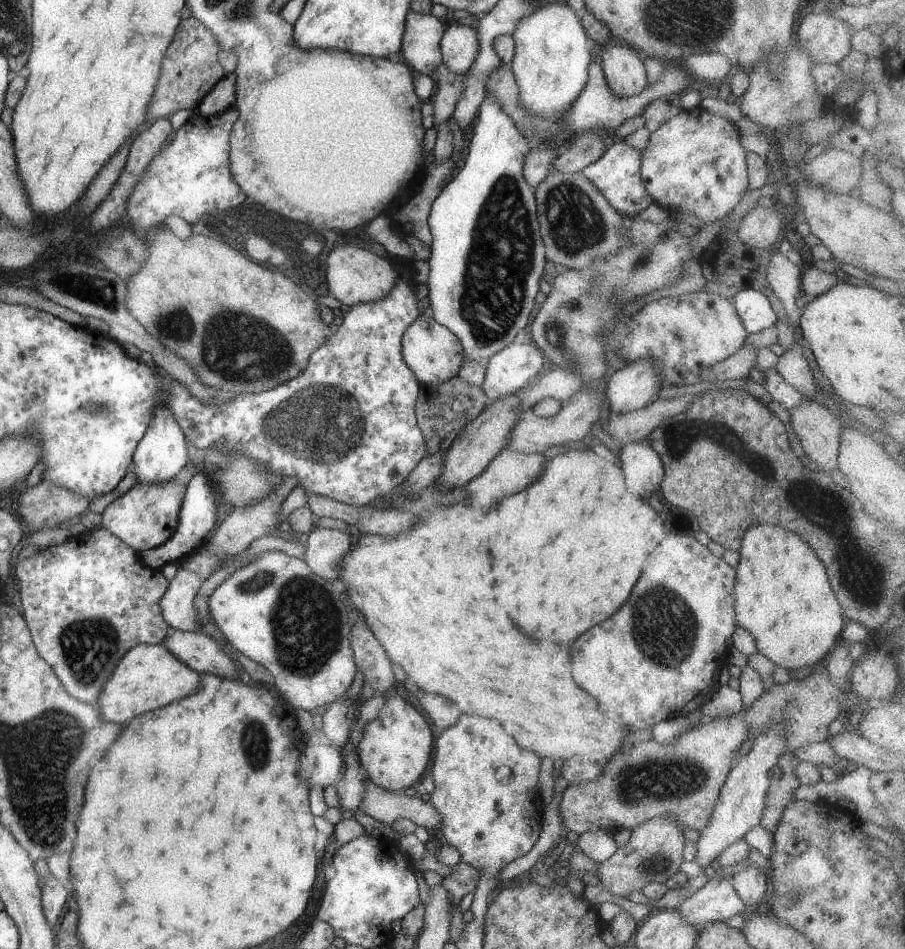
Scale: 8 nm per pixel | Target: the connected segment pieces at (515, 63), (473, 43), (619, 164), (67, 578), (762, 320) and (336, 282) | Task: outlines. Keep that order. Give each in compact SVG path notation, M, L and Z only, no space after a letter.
M567 2L548 3L532 11L532 14L524 15L524 18L517 22L516 30L511 35L515 40L515 55L509 65L517 80L521 105L531 113L564 124L561 118L566 111L569 111L569 106L572 106L584 88L589 77L588 67L592 60L590 52L586 49L587 34L579 14L575 13Z
M452 24L441 38L443 63L456 74L466 74L479 53L477 30L469 25Z
M625 140L612 144L604 154L580 171L604 195L604 198L621 215L637 216L653 203L641 177L641 152L632 148Z
M95 527L71 536L60 545L37 547L30 556L13 564L19 582L16 587L24 608L23 617L31 629L40 656L55 670L66 692L82 702L96 703L116 665L133 646L140 643L160 645L172 631L159 605L169 580L161 570L141 565L137 551L106 527Z
M740 289L732 301L748 334L770 328L778 320L768 298L759 290Z
M337 242L327 258L329 294L352 307L360 303L382 301L397 283L397 270L392 263L393 260L388 255L380 256L376 252L368 252L351 245L342 246L342 242Z

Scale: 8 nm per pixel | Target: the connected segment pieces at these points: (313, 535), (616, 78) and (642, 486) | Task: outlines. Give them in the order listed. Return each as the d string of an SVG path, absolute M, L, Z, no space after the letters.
M314 528L304 537L308 544L303 559L312 572L323 579L337 578L337 562L349 551L350 533L340 529Z
M614 39L600 52L609 89L618 98L635 97L647 87L644 57L636 48Z
M647 439L622 446L619 458L625 474L625 486L630 493L647 500L652 492L656 493L661 488L664 465Z

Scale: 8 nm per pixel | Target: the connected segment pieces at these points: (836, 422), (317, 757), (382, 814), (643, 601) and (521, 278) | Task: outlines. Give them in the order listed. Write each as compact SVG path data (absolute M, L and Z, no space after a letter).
M816 401L801 402L789 412L791 424L801 440L805 454L814 460L823 472L838 469L841 417Z
M332 744L304 746L298 775L305 778L309 790L314 786L325 789L330 784L336 784L344 771L345 762L340 750Z
M366 779L365 797L359 808L389 825L394 821L408 820L433 832L443 824L443 816L423 794L415 797L396 794L396 791L383 789Z
M667 534L654 552L656 552L654 558L646 558L644 568L642 568L642 576L636 582L628 602L624 602L624 606L612 618L590 628L572 644L572 670L574 670L574 680L578 682L578 686L588 690L588 694L592 694L598 700L600 710L604 710L608 714L608 718L620 718L622 720L620 726L628 726L630 730L642 730L642 728L654 726L656 722L665 721L673 716L692 713L710 700L719 689L719 683L714 677L716 672L728 665L727 655L730 648L726 645L726 640L737 627L734 594L736 570L732 566L728 565L723 558L714 556L707 546L688 535Z
M488 94L479 108L478 116L473 122L472 136L468 144L468 156L464 166L454 176L454 178L440 191L434 200L429 214L429 225L433 236L431 242L431 257L428 260L429 275L426 286L429 288L428 302L430 302L430 314L436 322L443 324L451 330L462 343L465 359L489 359L493 354L508 346L516 338L516 334L531 322L532 308L536 301L536 294L540 290L540 279L545 277L544 264L547 258L544 256L546 248L542 242L541 226L537 215L537 202L535 199L535 189L533 189L523 175L525 156L529 153L529 139L525 137L514 124L514 121L502 110L501 104L497 103Z

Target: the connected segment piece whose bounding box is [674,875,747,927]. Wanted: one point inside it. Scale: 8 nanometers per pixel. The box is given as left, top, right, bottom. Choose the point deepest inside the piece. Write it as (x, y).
(717, 900)

